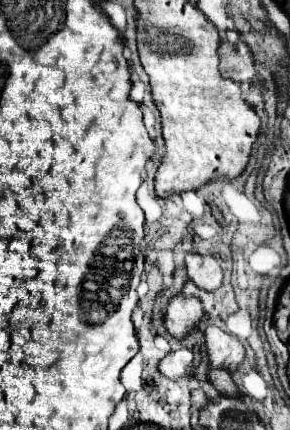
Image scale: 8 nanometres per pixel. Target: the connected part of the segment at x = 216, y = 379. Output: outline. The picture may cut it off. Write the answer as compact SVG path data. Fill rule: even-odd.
M210 370L208 372L208 378L210 378L212 386L216 390L220 390L220 394L238 398L238 386L234 384L234 380L232 380L232 376L230 376L228 370Z

